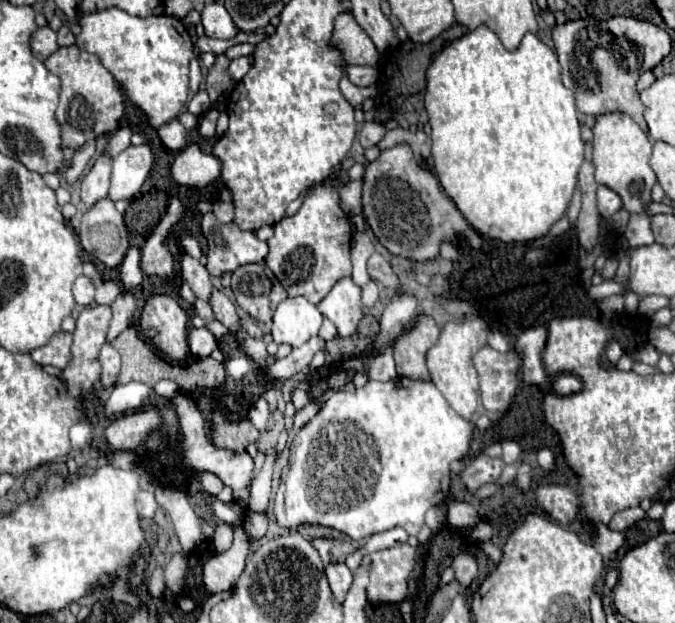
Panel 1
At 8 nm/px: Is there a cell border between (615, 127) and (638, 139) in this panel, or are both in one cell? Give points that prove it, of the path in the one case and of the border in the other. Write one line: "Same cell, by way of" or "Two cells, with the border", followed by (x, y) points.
Same cell, by way of (627, 134)

